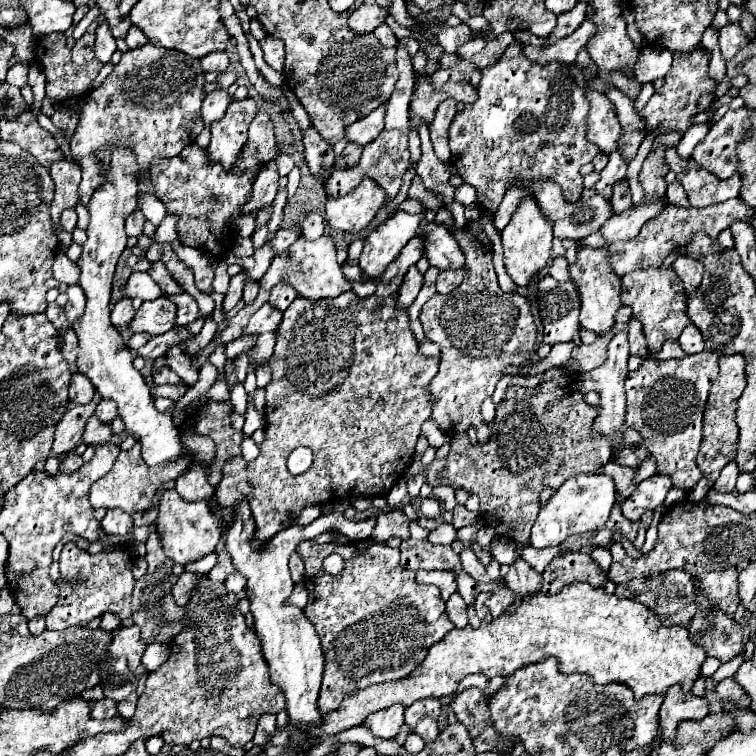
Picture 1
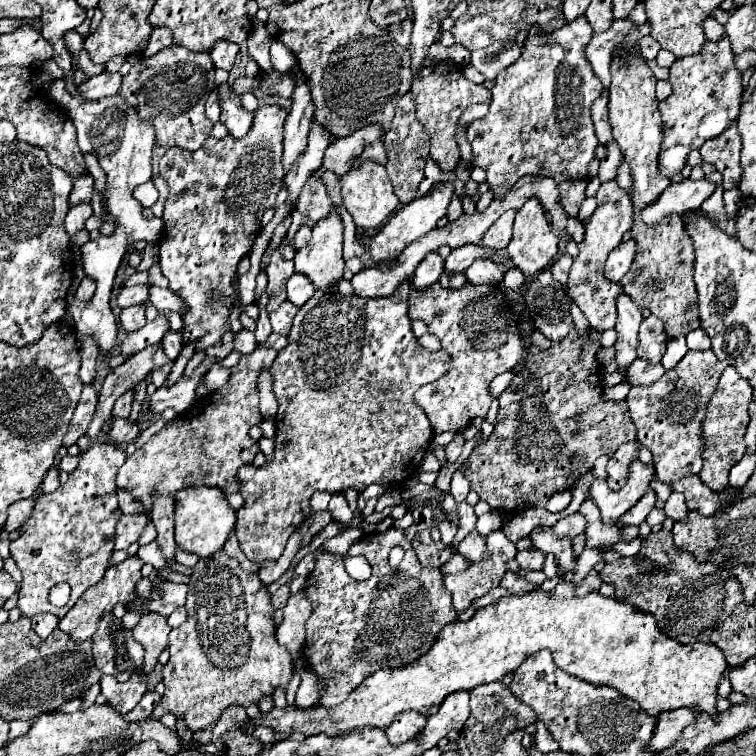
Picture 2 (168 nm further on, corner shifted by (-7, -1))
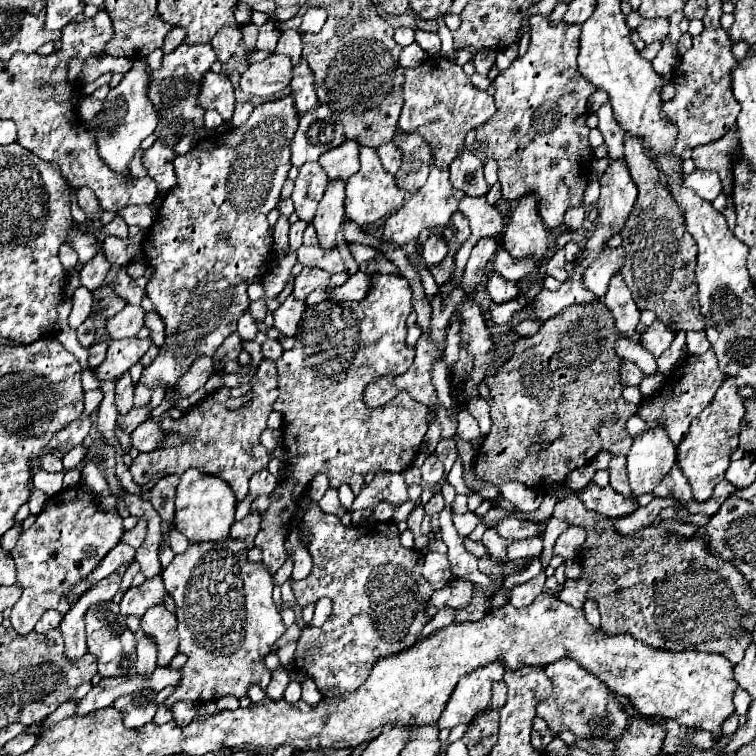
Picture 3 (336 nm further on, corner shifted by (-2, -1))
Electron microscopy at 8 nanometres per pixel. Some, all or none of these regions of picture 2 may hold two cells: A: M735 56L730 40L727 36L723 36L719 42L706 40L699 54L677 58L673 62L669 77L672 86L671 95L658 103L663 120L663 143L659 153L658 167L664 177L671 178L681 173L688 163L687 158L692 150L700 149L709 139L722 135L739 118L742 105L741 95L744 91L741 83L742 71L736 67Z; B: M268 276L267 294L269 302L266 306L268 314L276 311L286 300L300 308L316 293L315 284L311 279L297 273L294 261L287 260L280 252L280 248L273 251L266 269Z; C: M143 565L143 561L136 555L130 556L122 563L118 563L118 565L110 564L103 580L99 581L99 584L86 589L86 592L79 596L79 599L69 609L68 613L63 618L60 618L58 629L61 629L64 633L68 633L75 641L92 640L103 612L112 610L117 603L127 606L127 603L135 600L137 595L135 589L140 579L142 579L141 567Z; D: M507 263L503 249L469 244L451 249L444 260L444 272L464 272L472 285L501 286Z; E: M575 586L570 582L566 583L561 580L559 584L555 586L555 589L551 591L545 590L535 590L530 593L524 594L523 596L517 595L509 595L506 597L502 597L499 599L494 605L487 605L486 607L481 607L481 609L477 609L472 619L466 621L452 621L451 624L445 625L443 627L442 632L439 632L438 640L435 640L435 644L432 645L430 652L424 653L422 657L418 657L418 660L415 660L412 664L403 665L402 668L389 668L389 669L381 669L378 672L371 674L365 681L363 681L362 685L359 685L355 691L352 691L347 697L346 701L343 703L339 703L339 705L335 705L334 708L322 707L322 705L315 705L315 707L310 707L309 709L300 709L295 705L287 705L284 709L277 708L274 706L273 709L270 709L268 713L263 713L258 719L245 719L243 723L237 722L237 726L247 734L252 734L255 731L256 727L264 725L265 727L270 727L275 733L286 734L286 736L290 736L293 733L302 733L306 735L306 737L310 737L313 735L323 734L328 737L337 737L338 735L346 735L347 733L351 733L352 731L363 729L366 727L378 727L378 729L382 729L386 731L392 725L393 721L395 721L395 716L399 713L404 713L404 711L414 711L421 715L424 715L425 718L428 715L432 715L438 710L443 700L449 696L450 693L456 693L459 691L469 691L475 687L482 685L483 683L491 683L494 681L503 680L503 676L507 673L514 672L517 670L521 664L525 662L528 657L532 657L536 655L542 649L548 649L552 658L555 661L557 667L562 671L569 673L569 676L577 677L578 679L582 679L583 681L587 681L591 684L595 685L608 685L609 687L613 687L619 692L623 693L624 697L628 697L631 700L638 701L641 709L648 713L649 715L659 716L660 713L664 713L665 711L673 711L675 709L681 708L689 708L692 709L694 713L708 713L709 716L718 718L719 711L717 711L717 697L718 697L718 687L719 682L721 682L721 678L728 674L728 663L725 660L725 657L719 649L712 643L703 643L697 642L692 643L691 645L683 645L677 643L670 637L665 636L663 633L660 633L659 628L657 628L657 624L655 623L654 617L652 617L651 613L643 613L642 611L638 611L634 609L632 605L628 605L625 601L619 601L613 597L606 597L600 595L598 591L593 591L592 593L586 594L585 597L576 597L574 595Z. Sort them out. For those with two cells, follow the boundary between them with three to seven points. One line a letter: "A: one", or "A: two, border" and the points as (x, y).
A: one
B: two, border (295, 271), (285, 284), (288, 299)
C: one
D: two, border (504, 266), (488, 258), (478, 258), (464, 271)
E: one

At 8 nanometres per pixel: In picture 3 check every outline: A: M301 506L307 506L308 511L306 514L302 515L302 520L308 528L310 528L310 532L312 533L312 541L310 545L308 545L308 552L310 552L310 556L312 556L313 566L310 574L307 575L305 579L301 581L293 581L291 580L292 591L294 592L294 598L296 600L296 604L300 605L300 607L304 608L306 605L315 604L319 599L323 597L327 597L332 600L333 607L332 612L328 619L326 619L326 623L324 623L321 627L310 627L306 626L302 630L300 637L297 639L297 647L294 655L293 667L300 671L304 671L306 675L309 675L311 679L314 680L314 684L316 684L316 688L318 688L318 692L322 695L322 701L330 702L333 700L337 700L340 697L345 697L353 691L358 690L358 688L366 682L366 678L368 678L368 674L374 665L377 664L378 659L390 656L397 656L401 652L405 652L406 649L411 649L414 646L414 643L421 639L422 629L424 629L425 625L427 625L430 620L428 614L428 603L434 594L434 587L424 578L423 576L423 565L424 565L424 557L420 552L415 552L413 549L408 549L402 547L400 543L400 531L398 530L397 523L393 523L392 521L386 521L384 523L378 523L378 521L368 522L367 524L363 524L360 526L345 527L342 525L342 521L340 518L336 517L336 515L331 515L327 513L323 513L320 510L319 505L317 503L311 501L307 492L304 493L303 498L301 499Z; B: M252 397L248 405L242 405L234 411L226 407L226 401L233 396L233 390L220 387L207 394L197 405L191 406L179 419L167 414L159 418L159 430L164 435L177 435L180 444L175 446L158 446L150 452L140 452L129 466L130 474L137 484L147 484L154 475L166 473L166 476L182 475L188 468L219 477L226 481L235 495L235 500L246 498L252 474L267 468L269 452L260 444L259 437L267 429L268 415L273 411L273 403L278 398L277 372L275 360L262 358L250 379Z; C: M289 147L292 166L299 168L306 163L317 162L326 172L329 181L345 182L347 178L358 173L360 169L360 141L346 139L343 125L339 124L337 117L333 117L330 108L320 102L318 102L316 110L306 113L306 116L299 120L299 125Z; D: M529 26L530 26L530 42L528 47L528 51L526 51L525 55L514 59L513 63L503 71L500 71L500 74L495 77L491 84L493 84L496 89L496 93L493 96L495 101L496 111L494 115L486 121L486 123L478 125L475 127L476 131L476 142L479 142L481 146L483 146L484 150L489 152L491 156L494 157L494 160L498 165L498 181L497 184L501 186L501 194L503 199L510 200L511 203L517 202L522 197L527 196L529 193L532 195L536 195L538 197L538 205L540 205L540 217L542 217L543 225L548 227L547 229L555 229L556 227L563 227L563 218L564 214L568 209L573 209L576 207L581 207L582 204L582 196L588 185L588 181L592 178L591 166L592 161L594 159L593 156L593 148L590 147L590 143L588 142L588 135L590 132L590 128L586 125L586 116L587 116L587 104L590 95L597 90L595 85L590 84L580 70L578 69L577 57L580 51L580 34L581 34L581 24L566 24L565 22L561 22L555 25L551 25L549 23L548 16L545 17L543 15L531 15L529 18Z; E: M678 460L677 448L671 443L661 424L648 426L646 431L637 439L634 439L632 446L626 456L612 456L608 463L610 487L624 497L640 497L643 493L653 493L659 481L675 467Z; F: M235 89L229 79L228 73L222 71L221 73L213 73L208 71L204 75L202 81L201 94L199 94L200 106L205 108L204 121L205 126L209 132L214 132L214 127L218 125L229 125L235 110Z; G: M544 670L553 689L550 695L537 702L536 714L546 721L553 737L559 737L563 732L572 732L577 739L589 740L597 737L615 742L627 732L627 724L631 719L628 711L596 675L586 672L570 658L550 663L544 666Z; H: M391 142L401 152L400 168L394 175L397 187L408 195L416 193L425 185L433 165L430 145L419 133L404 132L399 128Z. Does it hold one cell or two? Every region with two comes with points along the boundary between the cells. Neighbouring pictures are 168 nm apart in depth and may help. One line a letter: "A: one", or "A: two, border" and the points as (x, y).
A: one
B: one
C: two, border (345, 138), (333, 148), (326, 150), (317, 161)
D: one
E: two, border (626, 456), (628, 486), (631, 495)
F: two, border (206, 109), (208, 107), (213, 109), (221, 117), (224, 124)
G: one
H: one

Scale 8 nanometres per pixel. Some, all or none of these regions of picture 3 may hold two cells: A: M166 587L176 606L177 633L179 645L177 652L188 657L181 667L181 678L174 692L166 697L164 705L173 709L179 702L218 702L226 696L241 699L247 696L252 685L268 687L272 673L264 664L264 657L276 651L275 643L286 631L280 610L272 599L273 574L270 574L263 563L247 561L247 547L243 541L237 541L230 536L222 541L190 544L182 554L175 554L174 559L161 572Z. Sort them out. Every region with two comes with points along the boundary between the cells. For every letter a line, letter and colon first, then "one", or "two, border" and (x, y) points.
A: one

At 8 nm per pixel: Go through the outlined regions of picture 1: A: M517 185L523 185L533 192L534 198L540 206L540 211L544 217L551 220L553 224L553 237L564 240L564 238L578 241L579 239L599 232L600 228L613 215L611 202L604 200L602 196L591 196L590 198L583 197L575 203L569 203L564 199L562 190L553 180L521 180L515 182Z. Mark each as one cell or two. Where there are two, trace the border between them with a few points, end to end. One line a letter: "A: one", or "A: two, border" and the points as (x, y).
A: one

